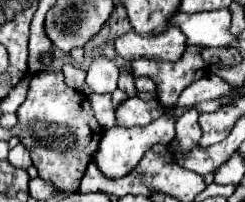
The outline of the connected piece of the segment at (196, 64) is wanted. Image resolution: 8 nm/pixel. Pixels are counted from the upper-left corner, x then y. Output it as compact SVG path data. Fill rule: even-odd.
M187 47L177 63L137 59L131 63L135 77L147 75L156 84L157 99L165 108L174 108L177 97L191 81L207 73L207 63L201 59L201 47Z

